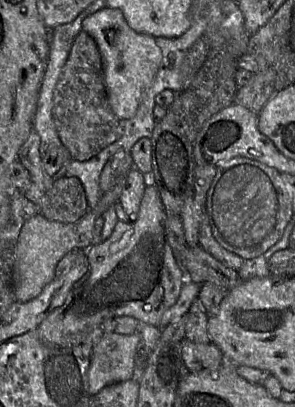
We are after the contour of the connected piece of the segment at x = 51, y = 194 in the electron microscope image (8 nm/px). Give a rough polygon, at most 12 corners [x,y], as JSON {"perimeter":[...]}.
{"perimeter":[[61,177],[44,193],[40,214],[74,223],[89,210],[76,177]]}

